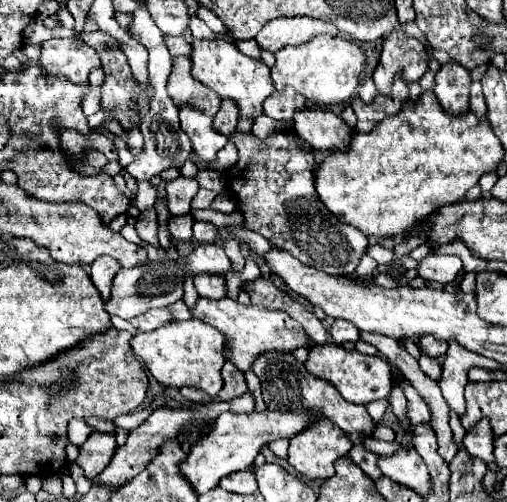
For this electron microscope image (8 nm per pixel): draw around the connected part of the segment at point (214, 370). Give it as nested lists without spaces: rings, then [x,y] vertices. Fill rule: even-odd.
[[[190,318],[186,322],[170,322],[168,326],[160,326],[154,332],[136,334],[130,346],[138,356],[138,360],[164,386],[174,386],[174,388],[194,386],[204,390],[212,398],[222,390],[220,370],[224,366],[224,356],[222,356],[224,336],[214,326],[204,324],[198,318]]]

